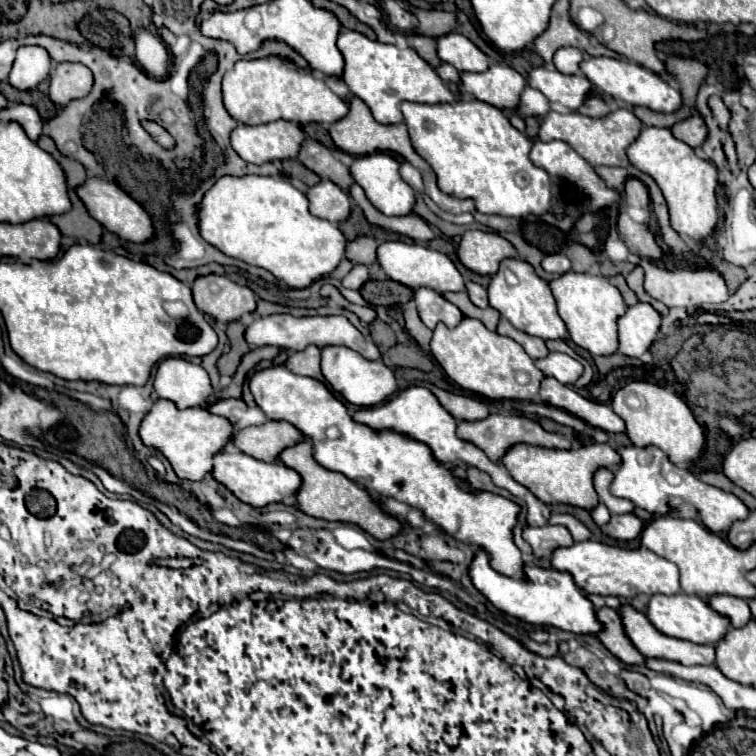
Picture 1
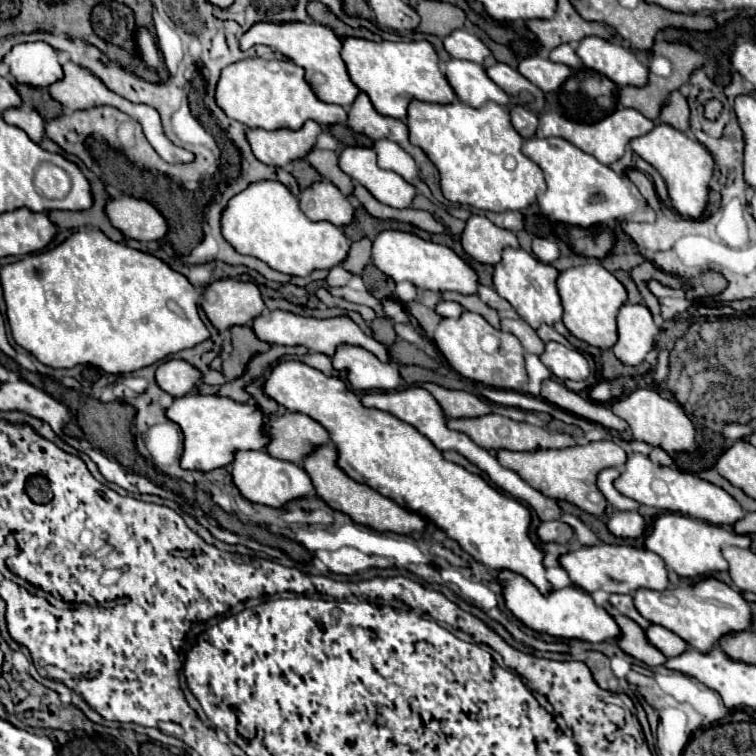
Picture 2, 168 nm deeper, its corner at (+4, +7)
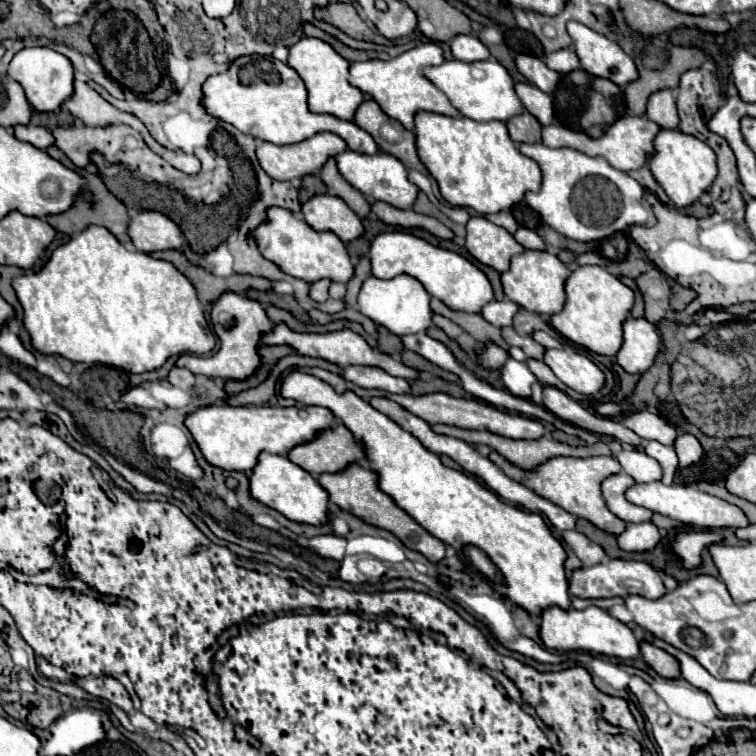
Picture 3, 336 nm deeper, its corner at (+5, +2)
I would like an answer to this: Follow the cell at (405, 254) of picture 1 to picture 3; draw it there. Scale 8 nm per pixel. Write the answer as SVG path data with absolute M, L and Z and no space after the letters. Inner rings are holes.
M408 232L378 234L370 244L370 262L372 274L376 278L394 278L396 274L410 274L424 284L430 296L440 298L450 310L478 314L482 306L494 298L486 274L478 270L472 262L468 262L464 256L456 252L432 246L426 240L412 236Z

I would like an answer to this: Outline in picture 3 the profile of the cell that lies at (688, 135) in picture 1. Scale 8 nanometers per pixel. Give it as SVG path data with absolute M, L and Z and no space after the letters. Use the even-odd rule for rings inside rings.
M658 90L648 98L646 118L656 122L660 128L678 128L676 98L672 90Z

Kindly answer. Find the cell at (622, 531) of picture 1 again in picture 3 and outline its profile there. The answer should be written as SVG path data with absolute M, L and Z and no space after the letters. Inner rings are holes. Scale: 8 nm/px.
M652 522L628 524L624 534L618 536L618 544L626 552L648 552L648 550L654 550L660 540L662 540L660 530Z

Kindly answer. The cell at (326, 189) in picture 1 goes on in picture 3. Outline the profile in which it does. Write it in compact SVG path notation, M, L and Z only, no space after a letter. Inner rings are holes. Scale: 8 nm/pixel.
M328 194L312 196L304 208L304 222L316 232L334 232L344 244L362 236L364 228L360 218L340 198Z

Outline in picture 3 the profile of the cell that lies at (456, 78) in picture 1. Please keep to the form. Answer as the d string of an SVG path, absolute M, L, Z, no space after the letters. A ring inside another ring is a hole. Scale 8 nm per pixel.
M448 60L442 62L440 66L424 68L422 74L450 98L456 110L460 110L470 120L508 122L512 116L524 112L524 104L520 102L514 90L514 80L510 72L496 60L484 60L484 62Z

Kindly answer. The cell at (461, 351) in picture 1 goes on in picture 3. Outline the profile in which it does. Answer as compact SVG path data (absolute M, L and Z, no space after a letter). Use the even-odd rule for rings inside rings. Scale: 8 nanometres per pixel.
M484 346L484 354L478 358L480 368L502 368L508 358L506 350L500 350L498 346Z

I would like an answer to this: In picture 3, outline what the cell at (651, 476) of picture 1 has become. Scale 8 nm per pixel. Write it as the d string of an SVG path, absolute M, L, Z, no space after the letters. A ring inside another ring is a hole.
M650 482L650 484L634 484L626 498L642 508L648 508L652 512L664 514L672 520L678 520L682 524L692 524L698 528L708 528L708 530L716 530L716 528L744 528L748 526L748 518L744 516L744 512L738 506L732 506L730 502L724 502L716 496L704 494L700 492L696 486L682 486L682 484L670 484L664 486L662 482Z

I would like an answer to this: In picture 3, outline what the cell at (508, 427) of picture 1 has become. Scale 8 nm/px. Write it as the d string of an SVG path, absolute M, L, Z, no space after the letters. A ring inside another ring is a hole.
M434 424L432 430L438 432L438 434L444 434L444 436L452 436L452 438L464 440L466 444L484 444L484 446L490 446L492 450L496 450L498 454L502 454L510 464L514 464L514 466L518 466L518 468L522 468L522 470L534 470L534 468L538 468L540 464L544 464L546 460L556 458L556 456L580 456L580 458L582 458L582 456L596 456L596 454L612 456L610 448L608 448L604 442L596 442L594 446L568 446L568 444L562 444L562 442L554 442L552 438L538 438L536 442L524 442L524 440L504 438L504 436L486 432L486 430L464 430L464 428L446 426L446 424Z

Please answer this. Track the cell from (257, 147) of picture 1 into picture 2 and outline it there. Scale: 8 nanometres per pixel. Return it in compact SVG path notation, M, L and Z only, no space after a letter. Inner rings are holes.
M305 121L305 125L297 131L293 129L247 129L247 141L251 145L253 155L265 163L275 167L285 167L293 159L305 157L309 149L315 145L315 137L321 133L319 123Z

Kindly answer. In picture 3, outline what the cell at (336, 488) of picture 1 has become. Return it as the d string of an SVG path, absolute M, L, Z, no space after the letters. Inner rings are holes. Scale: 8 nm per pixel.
M350 464L346 470L336 472L336 474L322 474L318 478L320 486L330 494L330 502L334 502L338 508L362 518L364 522L384 528L388 532L392 532L396 538L402 540L402 544L410 550L422 552L430 562L440 562L444 558L444 542L440 542L438 538L434 538L432 534L428 534L412 516L408 516L388 494L384 494L378 488L378 474L362 468L358 464Z

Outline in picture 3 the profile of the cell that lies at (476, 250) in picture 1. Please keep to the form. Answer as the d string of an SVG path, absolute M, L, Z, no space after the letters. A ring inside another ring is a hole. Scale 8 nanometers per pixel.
M484 216L470 218L466 230L468 230L466 236L468 252L478 262L498 272L506 272L510 268L510 258L524 250L508 230L492 224Z

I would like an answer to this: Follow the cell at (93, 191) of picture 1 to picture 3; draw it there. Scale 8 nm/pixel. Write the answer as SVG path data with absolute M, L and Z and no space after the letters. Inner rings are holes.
M138 212L128 228L128 234L138 252L160 252L180 248L184 236L180 228L160 212Z

